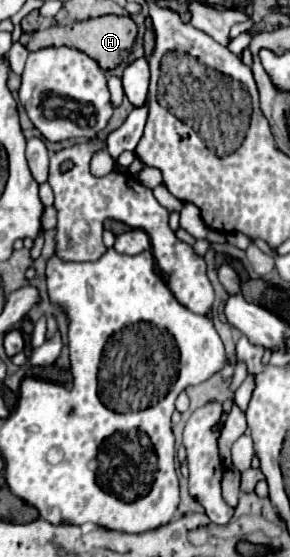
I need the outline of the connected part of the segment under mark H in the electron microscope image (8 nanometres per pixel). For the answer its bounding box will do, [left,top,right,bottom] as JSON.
[19,16,137,70]

